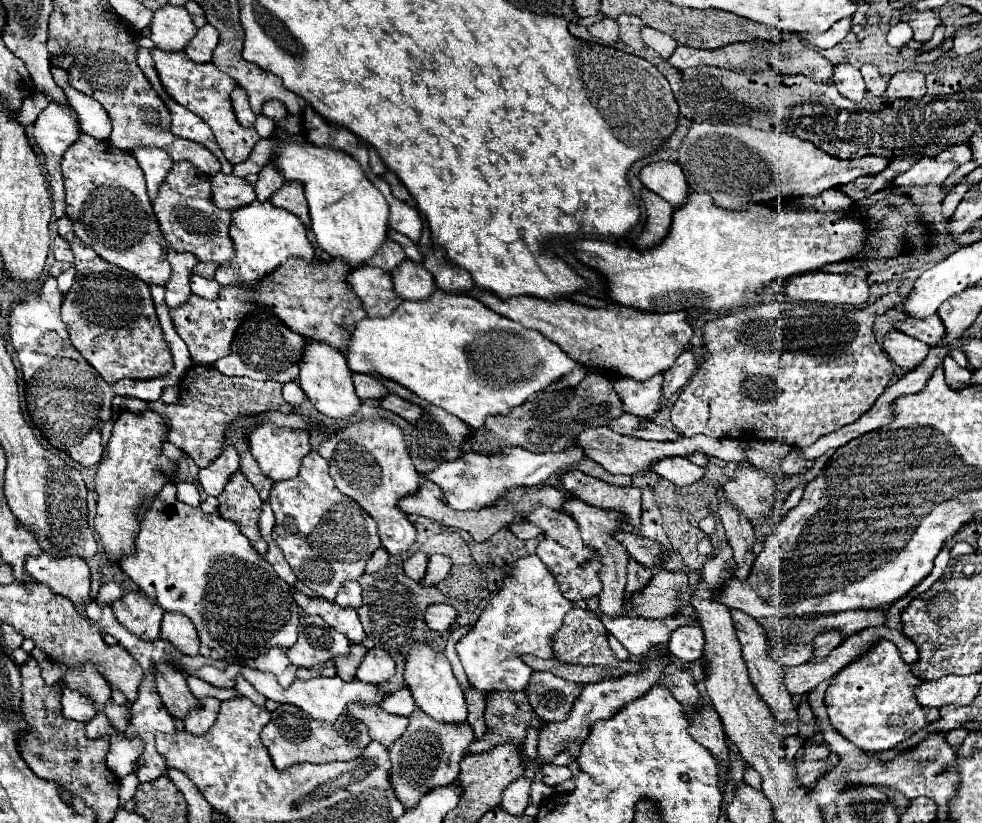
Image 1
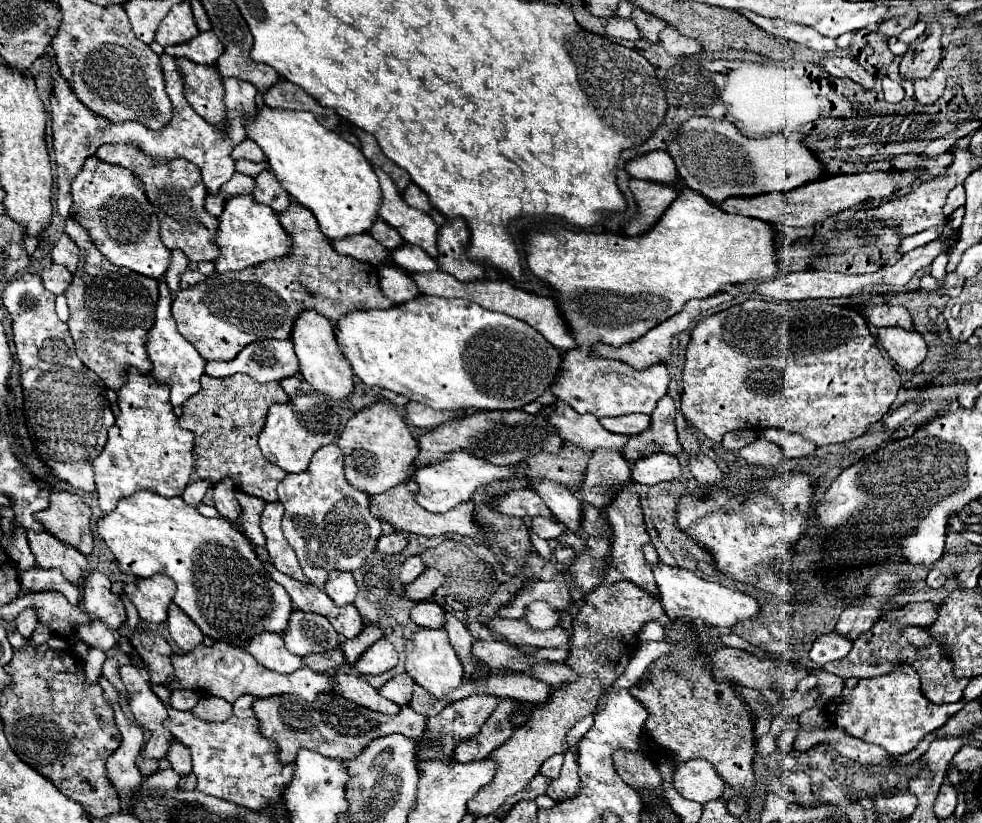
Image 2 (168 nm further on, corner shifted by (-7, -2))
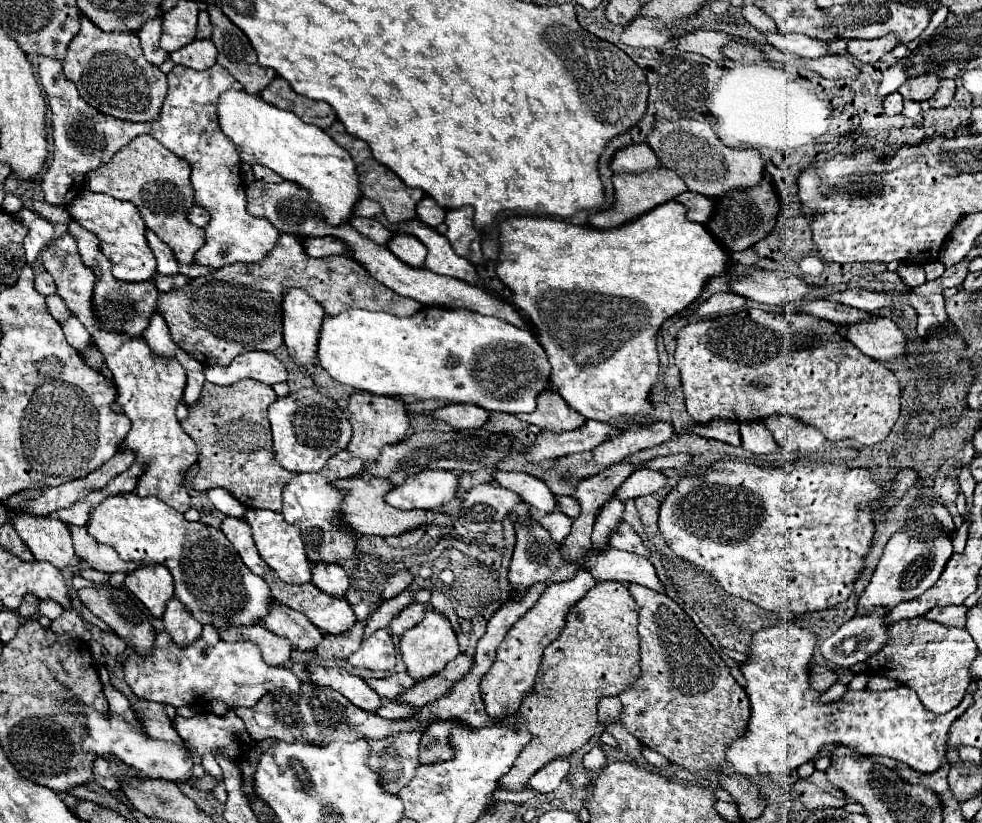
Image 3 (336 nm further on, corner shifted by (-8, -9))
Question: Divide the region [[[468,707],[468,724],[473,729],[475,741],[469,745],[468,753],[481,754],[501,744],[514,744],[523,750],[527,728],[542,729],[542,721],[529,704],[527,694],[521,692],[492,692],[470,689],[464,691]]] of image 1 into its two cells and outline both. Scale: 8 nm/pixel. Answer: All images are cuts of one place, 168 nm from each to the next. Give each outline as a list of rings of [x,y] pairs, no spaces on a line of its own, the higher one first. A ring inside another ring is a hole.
[[[470,687],[470,689],[464,691],[465,701],[467,701],[468,707],[468,724],[473,729],[475,740],[481,740],[481,737],[487,733],[487,724],[485,723],[484,711],[486,708],[486,697],[488,693],[481,692]]]
[[[492,692],[486,697],[486,708],[484,711],[487,733],[481,740],[475,740],[469,745],[468,753],[481,754],[493,750],[501,744],[514,744],[516,748],[523,750],[527,728],[542,729],[542,721],[529,704],[527,694],[521,692]]]

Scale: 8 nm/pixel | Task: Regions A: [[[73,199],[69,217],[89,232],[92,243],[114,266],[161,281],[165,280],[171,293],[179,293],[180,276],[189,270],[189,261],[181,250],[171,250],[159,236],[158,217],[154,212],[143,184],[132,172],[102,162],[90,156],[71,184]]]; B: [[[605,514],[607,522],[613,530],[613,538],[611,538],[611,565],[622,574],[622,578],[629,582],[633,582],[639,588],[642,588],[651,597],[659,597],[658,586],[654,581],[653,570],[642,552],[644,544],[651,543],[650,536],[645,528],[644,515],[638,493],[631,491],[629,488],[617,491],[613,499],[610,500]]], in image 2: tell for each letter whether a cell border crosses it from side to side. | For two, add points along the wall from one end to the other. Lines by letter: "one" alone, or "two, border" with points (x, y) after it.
A: two, border (170, 251), (169, 263), (163, 274), (163, 279)
B: one

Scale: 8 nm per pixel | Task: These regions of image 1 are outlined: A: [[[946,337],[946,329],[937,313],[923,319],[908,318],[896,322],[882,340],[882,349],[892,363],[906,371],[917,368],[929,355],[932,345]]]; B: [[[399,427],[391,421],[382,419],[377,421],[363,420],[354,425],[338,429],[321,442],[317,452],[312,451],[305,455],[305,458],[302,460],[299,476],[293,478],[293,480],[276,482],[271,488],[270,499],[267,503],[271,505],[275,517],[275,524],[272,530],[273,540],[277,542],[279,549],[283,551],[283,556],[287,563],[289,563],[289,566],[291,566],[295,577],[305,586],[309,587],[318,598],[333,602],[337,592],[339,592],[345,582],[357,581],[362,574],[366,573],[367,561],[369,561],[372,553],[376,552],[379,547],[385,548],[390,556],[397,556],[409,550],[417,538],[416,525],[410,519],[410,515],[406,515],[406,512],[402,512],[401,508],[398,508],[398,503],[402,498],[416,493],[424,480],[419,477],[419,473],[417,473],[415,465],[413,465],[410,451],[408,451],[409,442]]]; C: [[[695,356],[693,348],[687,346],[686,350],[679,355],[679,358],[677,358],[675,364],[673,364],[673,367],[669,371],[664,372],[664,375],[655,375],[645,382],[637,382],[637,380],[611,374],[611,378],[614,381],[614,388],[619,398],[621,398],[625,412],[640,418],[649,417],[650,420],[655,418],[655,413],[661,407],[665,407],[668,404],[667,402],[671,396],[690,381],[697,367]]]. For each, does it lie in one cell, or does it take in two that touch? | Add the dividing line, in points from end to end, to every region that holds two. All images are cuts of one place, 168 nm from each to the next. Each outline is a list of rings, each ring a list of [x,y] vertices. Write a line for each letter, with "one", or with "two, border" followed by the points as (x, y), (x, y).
A: two, border (894, 329), (912, 335), (920, 341), (931, 345)
B: two, border (317, 451), (326, 462), (329, 475), (334, 484), (374, 521), (381, 546)
C: two, border (664, 375), (661, 383), (660, 407)

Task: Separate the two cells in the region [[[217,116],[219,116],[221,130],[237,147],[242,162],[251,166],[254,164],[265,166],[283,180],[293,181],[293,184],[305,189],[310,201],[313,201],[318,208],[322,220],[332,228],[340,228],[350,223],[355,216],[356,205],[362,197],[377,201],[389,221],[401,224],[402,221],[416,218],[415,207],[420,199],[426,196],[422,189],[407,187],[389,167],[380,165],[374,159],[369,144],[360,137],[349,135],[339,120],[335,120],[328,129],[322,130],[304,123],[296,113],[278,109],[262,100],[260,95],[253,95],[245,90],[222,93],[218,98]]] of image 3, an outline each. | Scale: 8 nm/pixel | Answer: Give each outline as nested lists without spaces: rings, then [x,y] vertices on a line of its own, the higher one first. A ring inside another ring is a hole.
[[[231,90],[218,98],[217,116],[221,130],[233,141],[242,162],[271,169],[283,180],[293,181],[308,193],[326,225],[343,227],[355,216],[356,205],[364,197],[361,178],[351,154],[333,141],[325,130],[304,123],[291,111],[278,109],[245,90]]]
[[[335,120],[331,127],[324,130],[333,141],[336,141],[337,144],[341,145],[343,149],[346,149],[347,152],[351,154],[351,157],[353,157],[356,163],[357,172],[361,178],[361,189],[364,190],[364,197],[377,201],[383,209],[382,213],[387,216],[389,221],[394,224],[401,224],[402,221],[416,218],[415,207],[420,199],[426,196],[422,189],[407,187],[402,179],[399,178],[397,174],[393,173],[389,167],[380,165],[380,163],[374,159],[369,144],[363,141],[363,139],[360,139],[360,137],[349,135],[347,130],[344,129],[344,125],[339,120]]]

